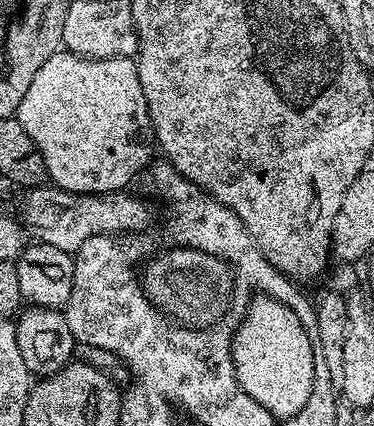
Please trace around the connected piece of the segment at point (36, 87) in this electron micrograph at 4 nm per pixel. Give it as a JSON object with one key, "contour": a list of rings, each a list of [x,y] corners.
{"contour":[[[54,53],[25,91],[18,111],[21,127],[38,147],[41,159],[47,168],[50,184],[58,189],[74,193],[117,193],[127,185],[152,160],[153,134],[147,114],[145,91],[141,91],[141,79],[137,75],[135,61],[129,57],[79,57],[76,53]]]}

